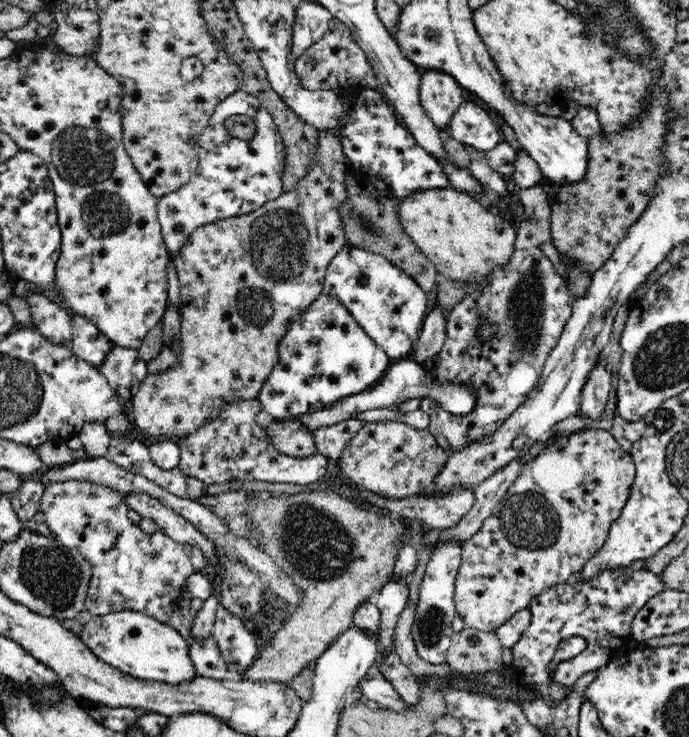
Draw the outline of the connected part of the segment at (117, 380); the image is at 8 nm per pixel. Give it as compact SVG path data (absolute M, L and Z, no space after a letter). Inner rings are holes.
M118 345L112 346L99 370L122 401L132 401L139 384L149 376L148 365L139 352Z

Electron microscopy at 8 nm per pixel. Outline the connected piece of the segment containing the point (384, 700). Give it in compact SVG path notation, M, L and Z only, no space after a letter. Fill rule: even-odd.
M377 675L368 679L364 678L359 684L361 684L362 694L368 700L377 702L380 707L386 710L393 710L402 714L402 712L408 712L412 708L412 705L408 705L402 700L400 694L384 677L379 678Z

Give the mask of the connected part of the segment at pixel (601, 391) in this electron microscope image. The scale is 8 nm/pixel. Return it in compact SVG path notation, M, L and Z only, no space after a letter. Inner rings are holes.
M602 356L601 362L595 366L595 370L589 375L581 393L581 414L598 421L604 414L612 388L612 376L606 371L605 360Z

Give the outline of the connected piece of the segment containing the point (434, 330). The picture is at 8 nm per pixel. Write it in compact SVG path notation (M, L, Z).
M435 306L424 317L418 342L414 346L413 360L417 363L424 364L427 359L430 359L434 355L438 355L442 350L444 341L447 334L447 320L448 316L444 315L446 312Z

